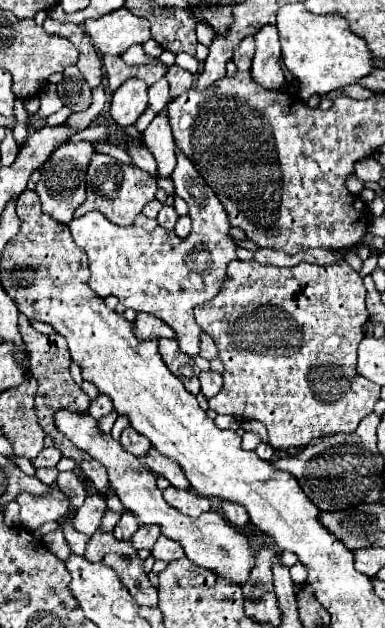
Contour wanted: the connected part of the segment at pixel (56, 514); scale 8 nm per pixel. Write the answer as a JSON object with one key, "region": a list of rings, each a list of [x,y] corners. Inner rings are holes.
{"region":[[[55,488],[55,494],[31,496],[23,492],[17,498],[20,506],[20,524],[33,532],[47,522],[59,522],[69,512],[69,498]]]}

